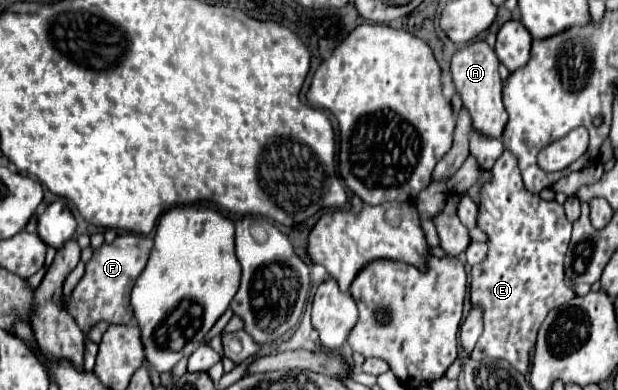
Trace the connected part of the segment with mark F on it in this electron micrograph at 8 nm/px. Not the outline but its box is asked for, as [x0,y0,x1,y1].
[64,234,154,332]

